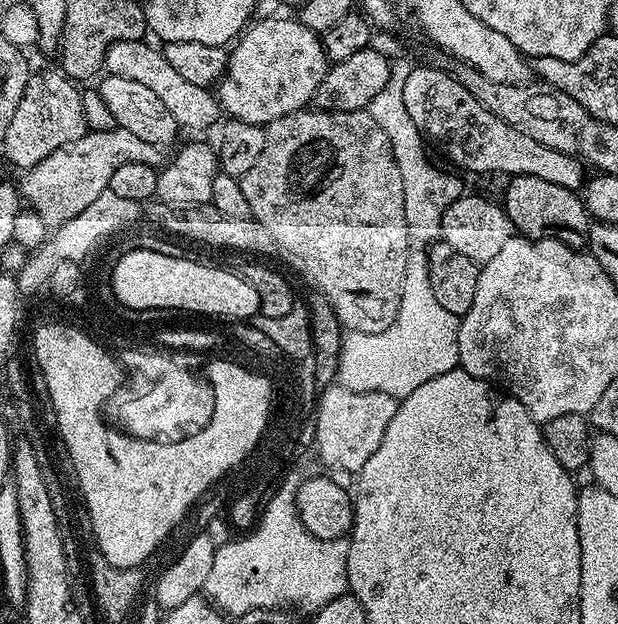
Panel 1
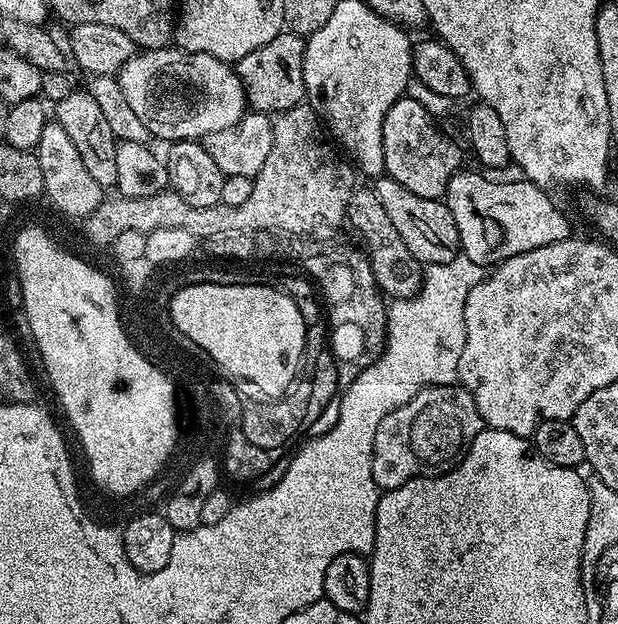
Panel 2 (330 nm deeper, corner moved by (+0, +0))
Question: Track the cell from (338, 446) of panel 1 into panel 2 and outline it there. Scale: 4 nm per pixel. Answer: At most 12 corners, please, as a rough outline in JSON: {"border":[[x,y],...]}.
{"border":[[456,384],[423,388],[374,434],[382,490],[452,471],[486,427]]}

